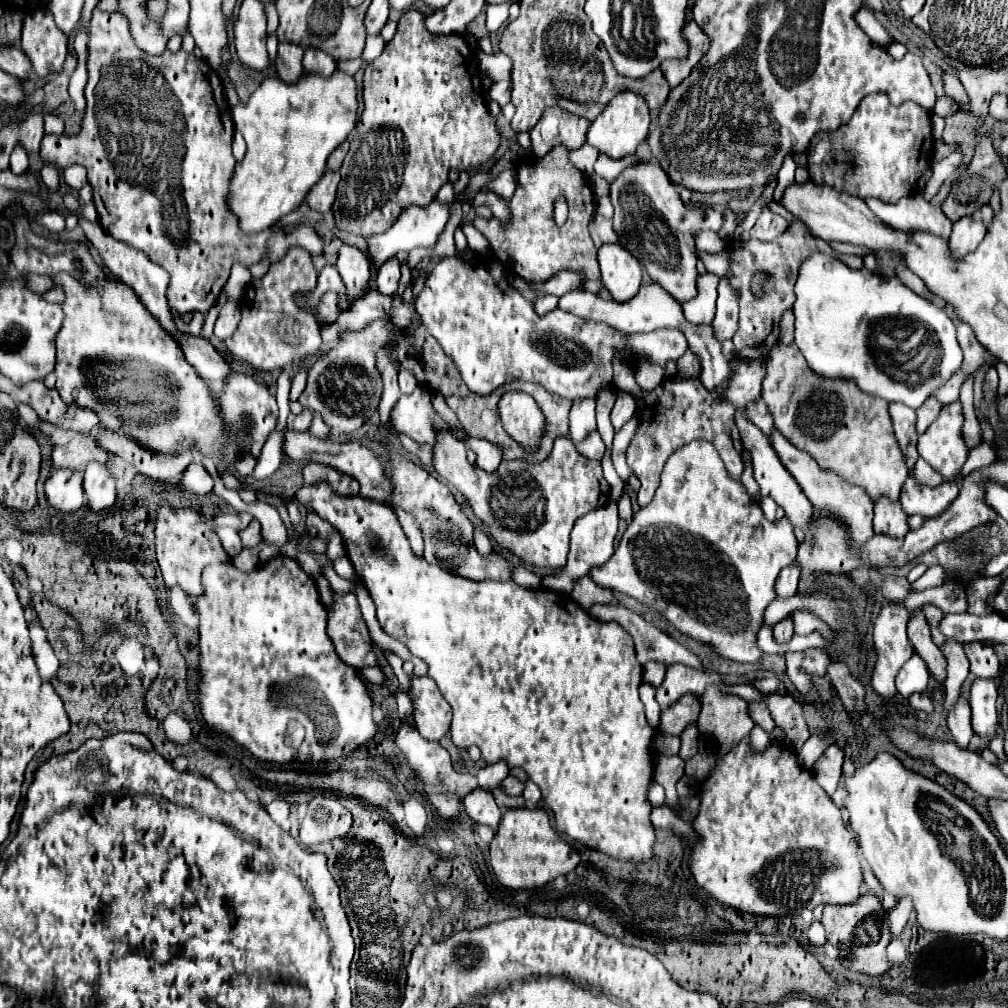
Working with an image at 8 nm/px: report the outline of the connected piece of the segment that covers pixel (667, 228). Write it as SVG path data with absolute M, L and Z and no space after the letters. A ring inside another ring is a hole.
M643 160L641 164L627 168L615 182L611 182L611 202L615 206L613 214L613 230L619 236L619 244L627 248L637 260L645 266L651 280L661 284L675 300L687 302L697 296L697 248L695 248L695 234L699 230L717 230L721 220L721 212L715 208L691 208L689 204L683 204L675 184L669 180L667 172L653 160Z

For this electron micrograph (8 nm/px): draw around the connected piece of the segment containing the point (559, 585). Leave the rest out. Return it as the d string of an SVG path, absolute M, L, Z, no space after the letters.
M609 500L605 506L581 516L571 532L571 550L569 550L569 558L567 564L549 576L543 576L541 586L553 586L557 592L571 592L575 586L575 580L579 580L581 576L587 576L587 572L597 566L597 564L605 564L613 550L615 550L615 536L619 532L619 512L617 512L617 502Z

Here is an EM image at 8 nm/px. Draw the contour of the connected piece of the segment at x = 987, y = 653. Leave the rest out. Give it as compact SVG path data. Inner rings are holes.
M973 642L973 644L963 644L965 646L965 654L971 662L971 672L979 678L995 678L1001 672L997 654L993 652L991 646L985 646L981 642Z

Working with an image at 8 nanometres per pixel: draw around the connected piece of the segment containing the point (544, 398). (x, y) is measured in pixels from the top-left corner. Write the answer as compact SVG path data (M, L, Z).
M531 384L531 396L537 400L539 408L547 416L547 436L543 438L543 448L531 456L531 462L543 462L551 454L553 442L557 436L567 436L569 432L569 410L571 410L571 400L563 400L559 396L549 394L543 386Z

